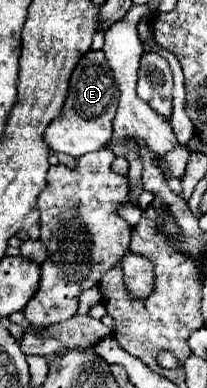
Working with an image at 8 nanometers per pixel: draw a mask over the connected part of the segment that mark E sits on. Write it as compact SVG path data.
M87 52L75 66L69 82L69 94L65 100L65 112L61 112L45 130L43 140L53 152L69 154L71 158L81 158L83 154L101 150L111 140L111 122L117 110L117 82L103 52Z

